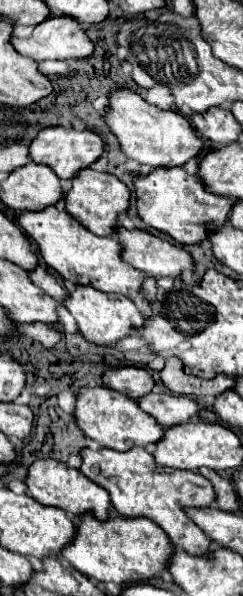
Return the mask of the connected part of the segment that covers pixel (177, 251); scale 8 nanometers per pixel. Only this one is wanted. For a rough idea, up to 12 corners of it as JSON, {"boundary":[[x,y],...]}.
{"boundary":[[120,228],[122,258],[152,278],[194,270],[188,250]]}

